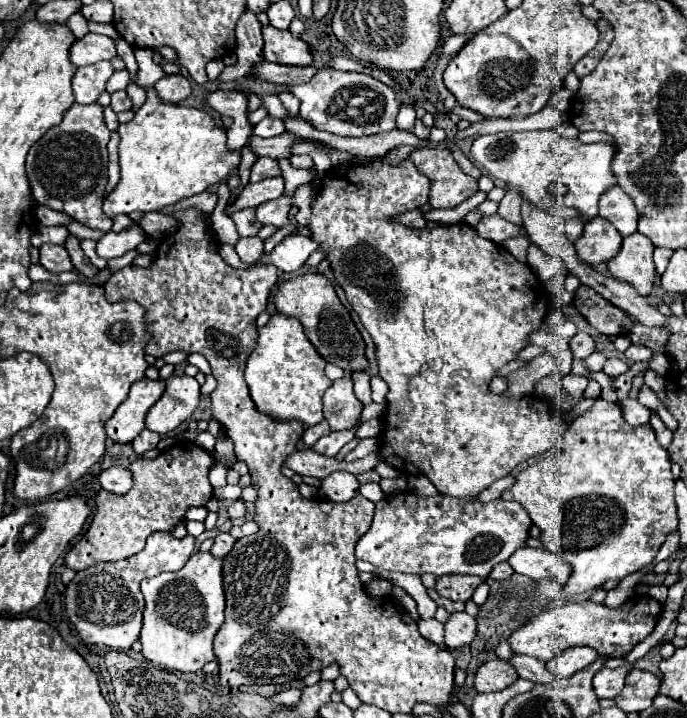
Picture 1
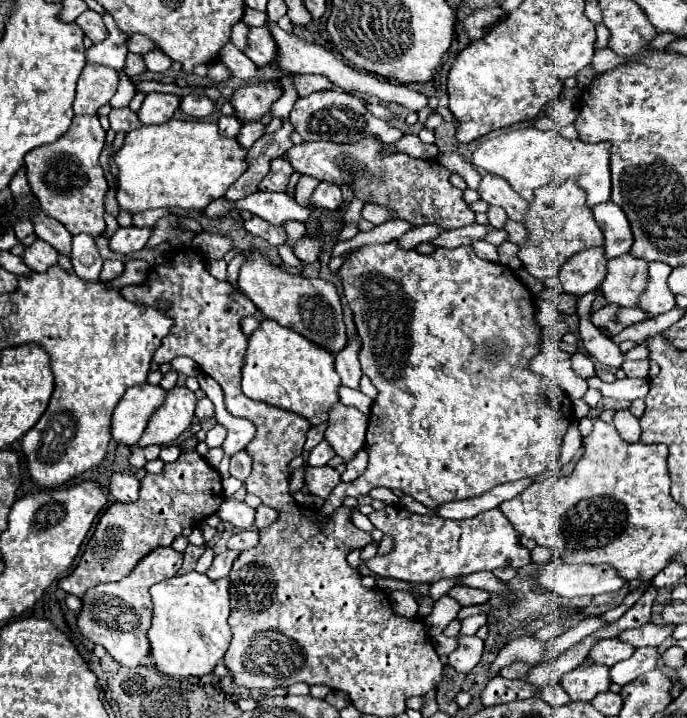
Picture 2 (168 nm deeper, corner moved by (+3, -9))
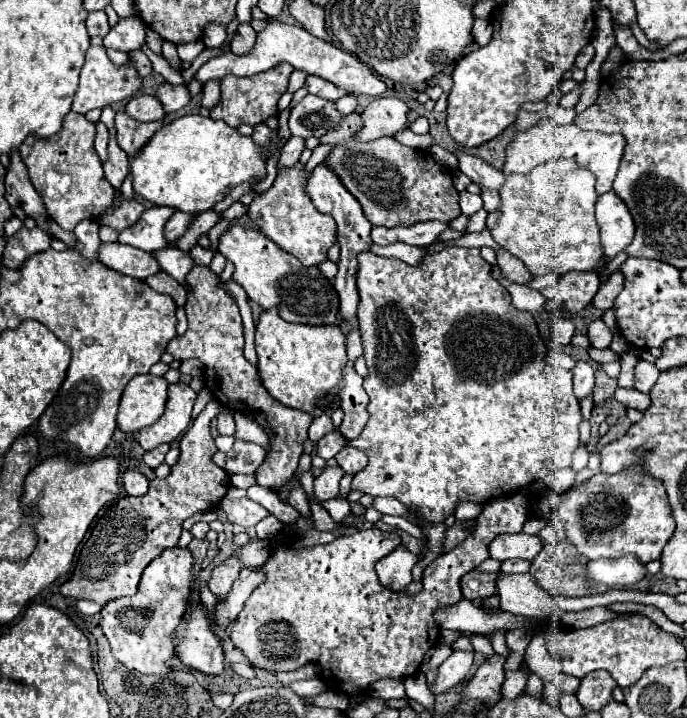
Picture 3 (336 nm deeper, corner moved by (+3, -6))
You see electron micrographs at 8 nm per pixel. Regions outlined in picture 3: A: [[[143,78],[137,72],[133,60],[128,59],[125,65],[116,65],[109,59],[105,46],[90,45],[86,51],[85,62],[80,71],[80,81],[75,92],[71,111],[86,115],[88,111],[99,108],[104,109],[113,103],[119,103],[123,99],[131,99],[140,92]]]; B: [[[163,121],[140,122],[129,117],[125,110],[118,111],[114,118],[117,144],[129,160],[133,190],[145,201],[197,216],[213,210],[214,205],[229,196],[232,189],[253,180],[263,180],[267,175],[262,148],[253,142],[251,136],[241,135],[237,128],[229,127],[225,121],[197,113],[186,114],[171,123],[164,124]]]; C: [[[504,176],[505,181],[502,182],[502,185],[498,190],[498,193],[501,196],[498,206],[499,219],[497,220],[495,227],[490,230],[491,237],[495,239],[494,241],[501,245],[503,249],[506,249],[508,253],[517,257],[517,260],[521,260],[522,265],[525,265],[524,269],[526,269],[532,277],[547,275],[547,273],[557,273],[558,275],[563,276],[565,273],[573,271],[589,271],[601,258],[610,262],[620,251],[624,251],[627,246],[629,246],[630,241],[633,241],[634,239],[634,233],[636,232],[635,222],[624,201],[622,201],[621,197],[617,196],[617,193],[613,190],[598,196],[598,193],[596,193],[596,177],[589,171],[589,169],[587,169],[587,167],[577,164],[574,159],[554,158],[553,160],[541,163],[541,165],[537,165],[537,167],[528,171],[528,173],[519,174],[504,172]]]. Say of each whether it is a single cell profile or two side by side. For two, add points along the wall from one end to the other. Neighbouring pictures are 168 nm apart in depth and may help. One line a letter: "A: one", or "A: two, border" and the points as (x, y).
A: one
B: two, border (163, 123), (141, 150), (129, 160)
C: two, border (598, 196), (594, 205), (594, 217), (599, 227), (599, 239), (603, 257)

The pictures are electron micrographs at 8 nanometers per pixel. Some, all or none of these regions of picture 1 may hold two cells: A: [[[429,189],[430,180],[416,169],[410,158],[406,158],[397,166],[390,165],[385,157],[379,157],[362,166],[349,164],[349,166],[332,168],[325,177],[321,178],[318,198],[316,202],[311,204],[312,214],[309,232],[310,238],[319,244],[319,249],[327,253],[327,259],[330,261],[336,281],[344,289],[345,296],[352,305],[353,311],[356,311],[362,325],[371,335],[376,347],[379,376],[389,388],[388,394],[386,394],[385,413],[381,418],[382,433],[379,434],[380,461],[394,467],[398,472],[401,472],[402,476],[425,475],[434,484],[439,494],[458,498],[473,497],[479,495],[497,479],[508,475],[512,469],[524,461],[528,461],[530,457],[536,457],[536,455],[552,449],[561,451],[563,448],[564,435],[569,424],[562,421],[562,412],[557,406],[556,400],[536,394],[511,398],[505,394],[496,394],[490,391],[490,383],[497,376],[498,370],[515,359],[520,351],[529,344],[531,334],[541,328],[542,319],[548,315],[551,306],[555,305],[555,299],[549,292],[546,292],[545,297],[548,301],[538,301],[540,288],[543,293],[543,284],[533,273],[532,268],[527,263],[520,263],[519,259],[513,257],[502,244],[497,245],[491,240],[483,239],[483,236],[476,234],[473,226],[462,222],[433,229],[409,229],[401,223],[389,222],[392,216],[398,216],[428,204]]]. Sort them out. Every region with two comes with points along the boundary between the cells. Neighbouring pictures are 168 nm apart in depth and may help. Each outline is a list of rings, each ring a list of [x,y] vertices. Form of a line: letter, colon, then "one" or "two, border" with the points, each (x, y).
A: one

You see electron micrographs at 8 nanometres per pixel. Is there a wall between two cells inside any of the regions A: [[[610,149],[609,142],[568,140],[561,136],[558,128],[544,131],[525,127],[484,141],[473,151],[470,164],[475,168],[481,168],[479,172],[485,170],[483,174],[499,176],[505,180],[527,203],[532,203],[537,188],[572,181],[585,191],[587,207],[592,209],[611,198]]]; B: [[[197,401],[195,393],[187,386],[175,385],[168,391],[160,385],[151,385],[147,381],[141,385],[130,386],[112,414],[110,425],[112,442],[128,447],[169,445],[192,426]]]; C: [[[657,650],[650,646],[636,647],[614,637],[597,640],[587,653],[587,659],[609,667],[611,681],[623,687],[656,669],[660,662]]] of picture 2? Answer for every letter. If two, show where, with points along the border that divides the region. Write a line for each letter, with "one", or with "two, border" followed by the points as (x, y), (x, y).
A: one
B: two, border (167, 391), (162, 402), (148, 418), (142, 435), (137, 442), (138, 444)
C: two, border (636, 647), (626, 659), (615, 663), (610, 669)

